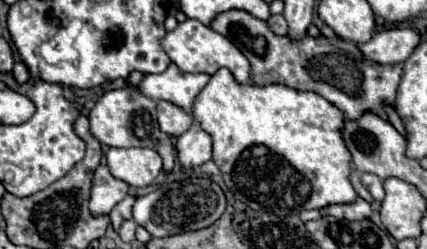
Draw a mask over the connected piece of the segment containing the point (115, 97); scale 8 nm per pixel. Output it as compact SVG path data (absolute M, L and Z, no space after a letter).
M123 87L115 91L105 91L101 99L97 99L95 107L89 111L89 131L91 135L109 147L149 147L155 149L163 159L163 173L167 175L173 169L175 149L171 137L163 133L157 125L155 101L141 95L135 87Z

